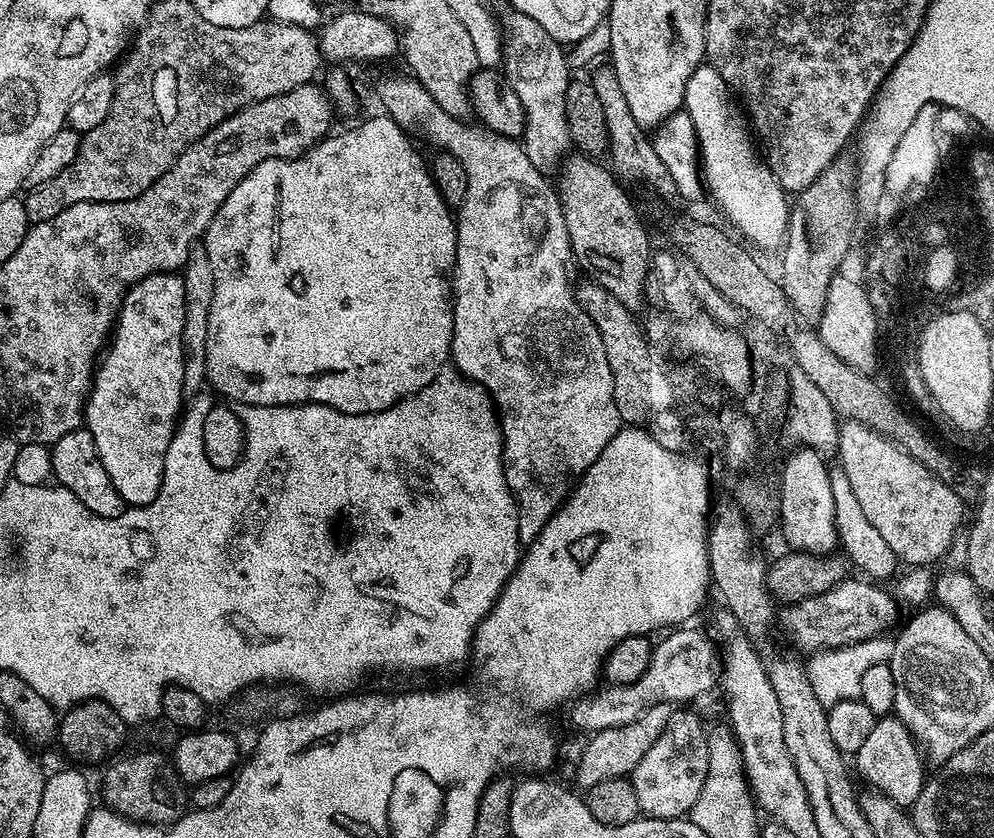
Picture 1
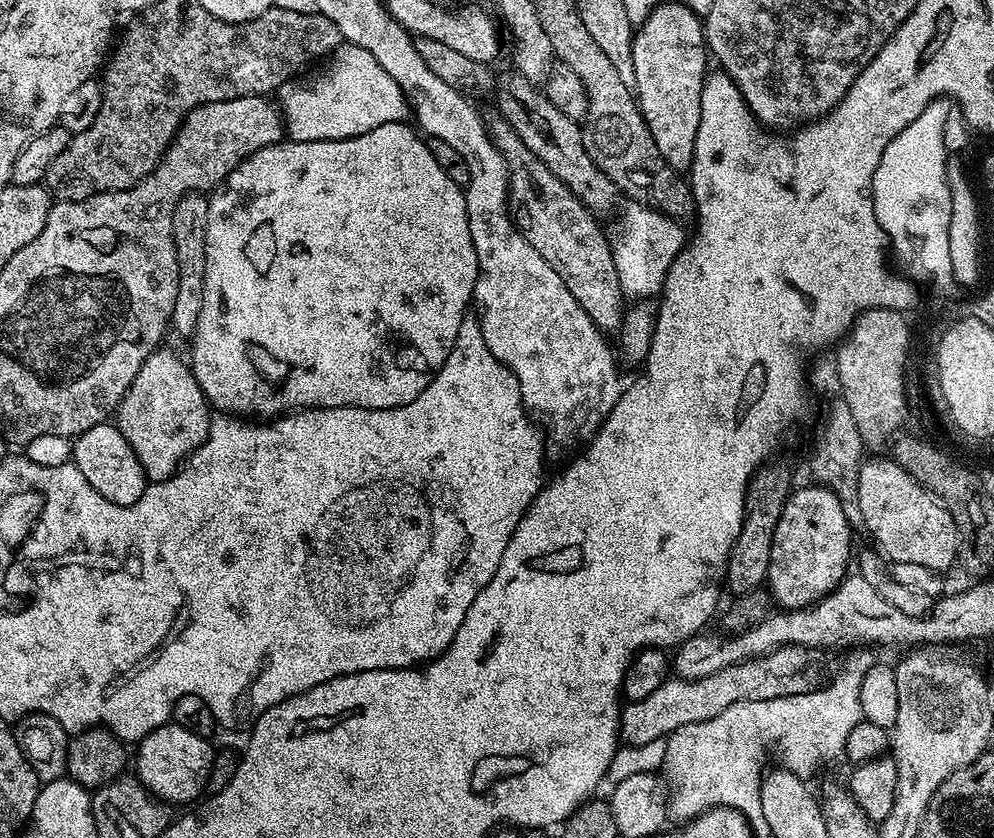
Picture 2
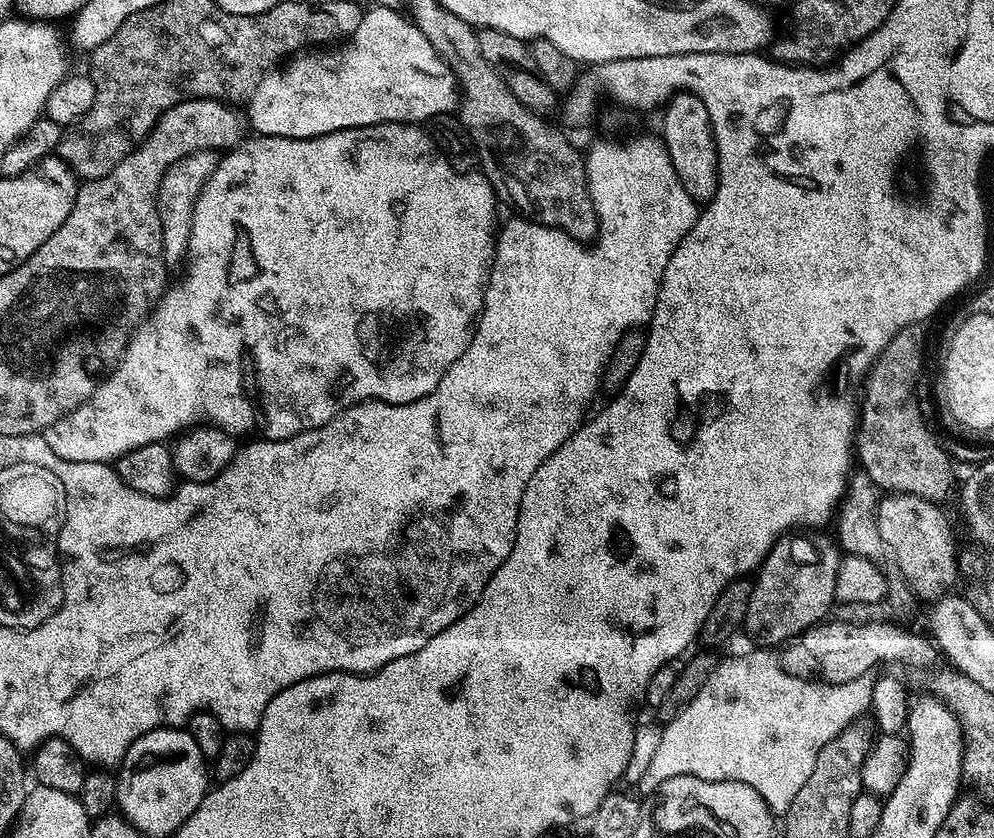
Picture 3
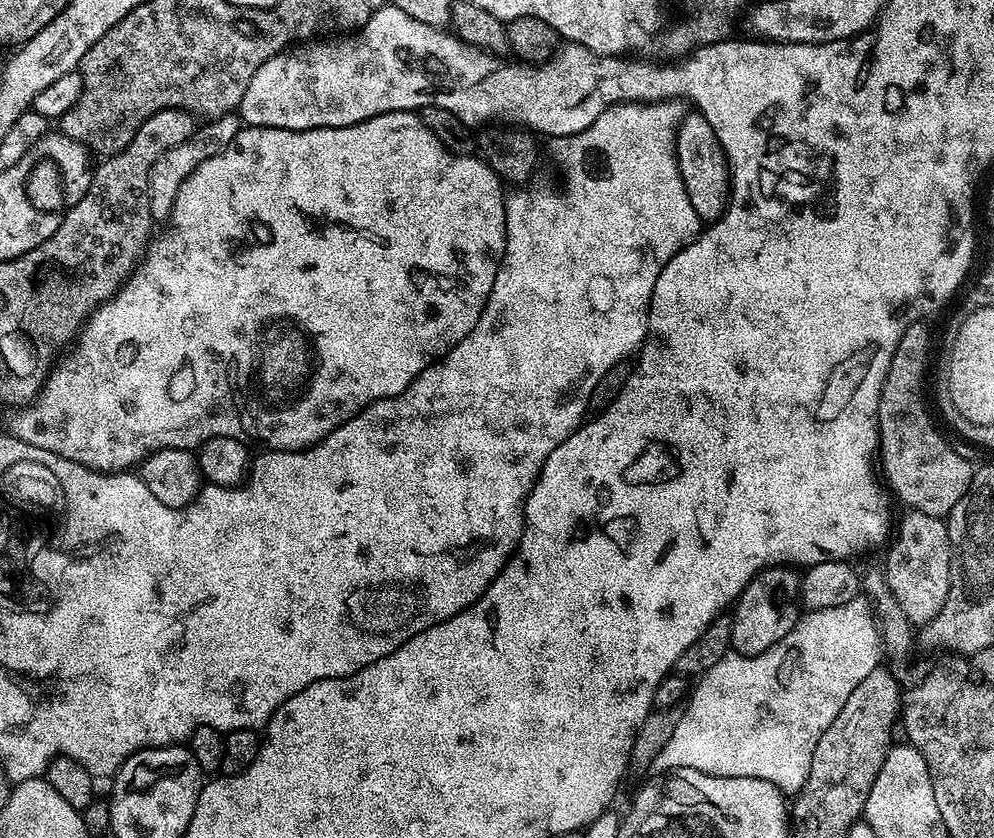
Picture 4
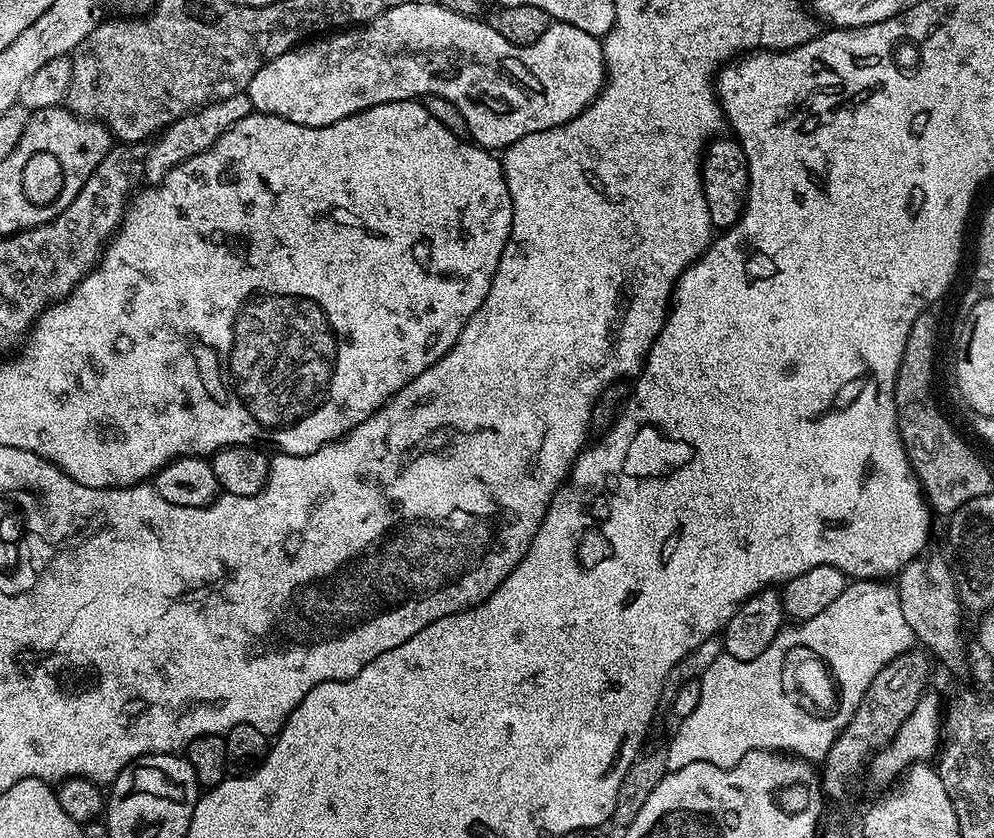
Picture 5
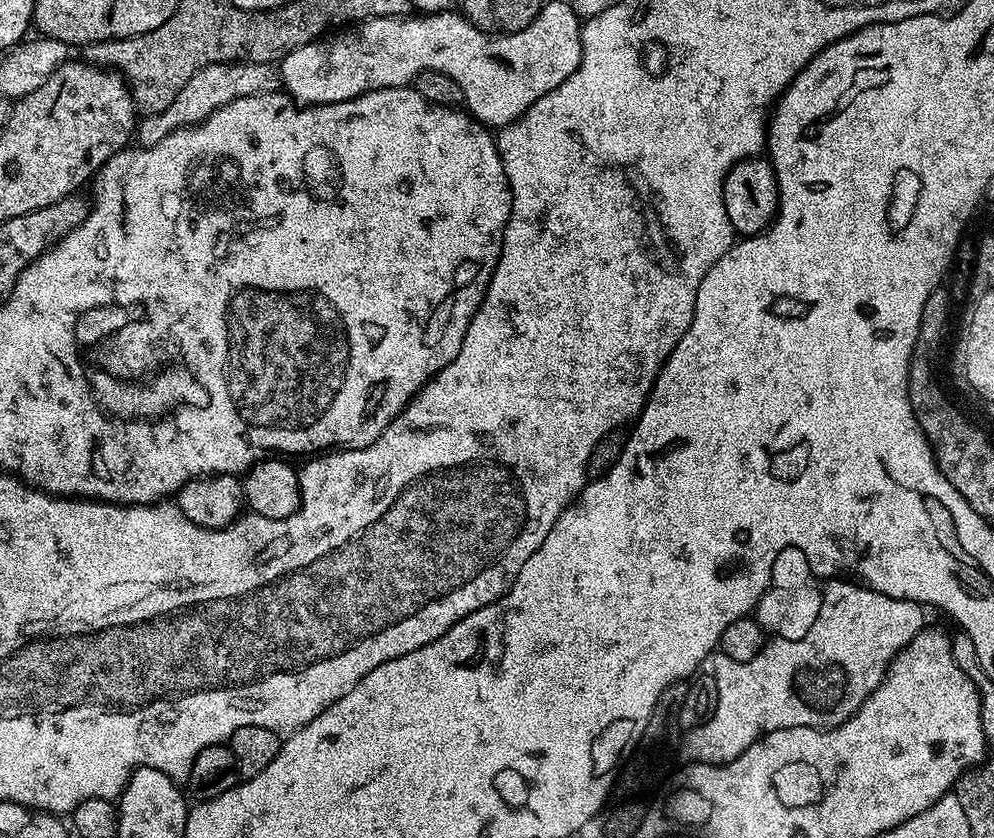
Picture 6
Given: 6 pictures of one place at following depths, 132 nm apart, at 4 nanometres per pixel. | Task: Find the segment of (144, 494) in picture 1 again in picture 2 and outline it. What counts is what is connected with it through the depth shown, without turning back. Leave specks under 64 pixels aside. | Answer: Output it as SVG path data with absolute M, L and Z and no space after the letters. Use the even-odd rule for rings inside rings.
M157 350L146 358L114 413L116 427L126 442L130 442L138 462L142 462L144 477L153 484L160 484L179 472L192 452L206 442L213 417L191 367L174 353L164 351Z

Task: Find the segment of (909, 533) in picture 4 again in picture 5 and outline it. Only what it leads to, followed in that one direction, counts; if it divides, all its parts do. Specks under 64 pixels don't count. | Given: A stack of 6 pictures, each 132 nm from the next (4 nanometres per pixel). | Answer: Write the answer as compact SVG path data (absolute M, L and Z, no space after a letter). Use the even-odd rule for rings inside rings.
M921 554L915 560L911 560L895 577L894 587L898 598L902 602L902 614L906 617L910 630L914 630L916 635L916 644L921 649L931 653L937 661L940 659L950 671L960 672L964 668L964 632L960 629L964 624L964 620L960 617L962 605L956 591L956 576L950 564L950 569L948 569L948 564L942 557L928 555Z

